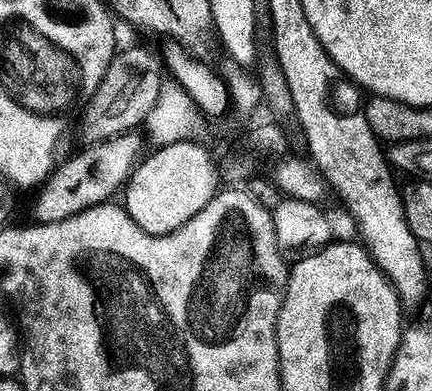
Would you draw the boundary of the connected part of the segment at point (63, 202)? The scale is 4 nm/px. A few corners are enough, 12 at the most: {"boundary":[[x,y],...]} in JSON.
{"boundary":[[134,132],[58,164],[36,190],[46,225],[106,204],[139,160]]}

